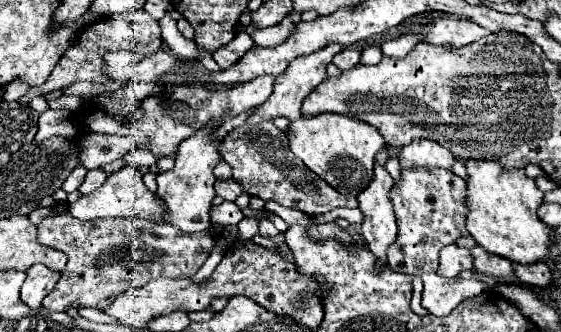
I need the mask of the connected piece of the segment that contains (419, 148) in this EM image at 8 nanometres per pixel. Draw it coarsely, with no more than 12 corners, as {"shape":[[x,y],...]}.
{"shape":[[414,140],[398,154],[402,168],[446,168],[456,158],[434,140]]}

